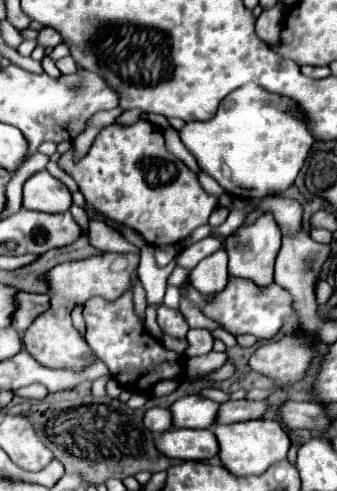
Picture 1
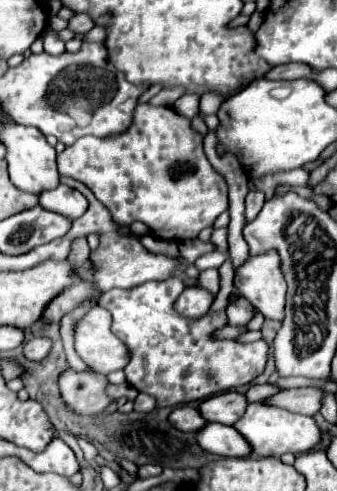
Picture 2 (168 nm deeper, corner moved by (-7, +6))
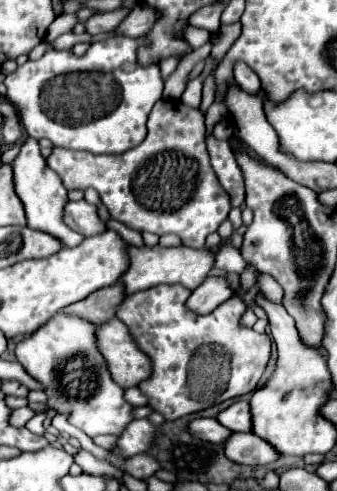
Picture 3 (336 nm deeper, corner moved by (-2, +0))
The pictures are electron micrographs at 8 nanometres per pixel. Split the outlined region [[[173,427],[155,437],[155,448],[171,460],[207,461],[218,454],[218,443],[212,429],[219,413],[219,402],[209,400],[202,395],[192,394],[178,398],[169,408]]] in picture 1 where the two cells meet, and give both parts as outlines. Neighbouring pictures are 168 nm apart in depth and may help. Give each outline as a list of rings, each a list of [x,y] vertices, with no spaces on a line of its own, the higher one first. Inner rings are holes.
[[[192,394],[178,398],[169,408],[175,428],[208,429],[215,425],[219,413],[219,402],[202,395]]]
[[[172,427],[155,437],[155,448],[171,460],[207,461],[218,454],[218,443],[212,428],[185,429]]]

